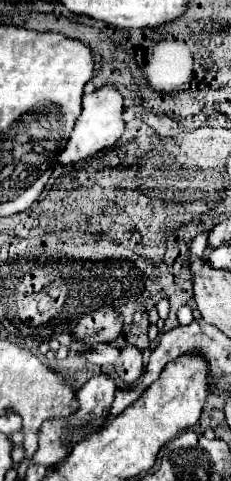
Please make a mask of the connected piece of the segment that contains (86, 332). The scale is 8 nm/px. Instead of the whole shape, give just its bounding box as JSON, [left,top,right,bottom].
[74,307,122,347]

